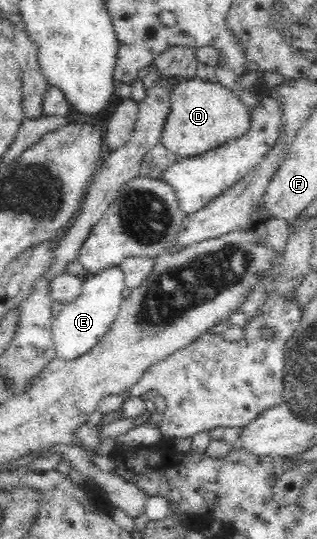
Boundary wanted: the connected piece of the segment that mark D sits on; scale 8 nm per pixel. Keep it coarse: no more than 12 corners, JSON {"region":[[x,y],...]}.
{"region":[[181,78],[160,143],[192,157],[239,138],[250,109],[221,84]]}

